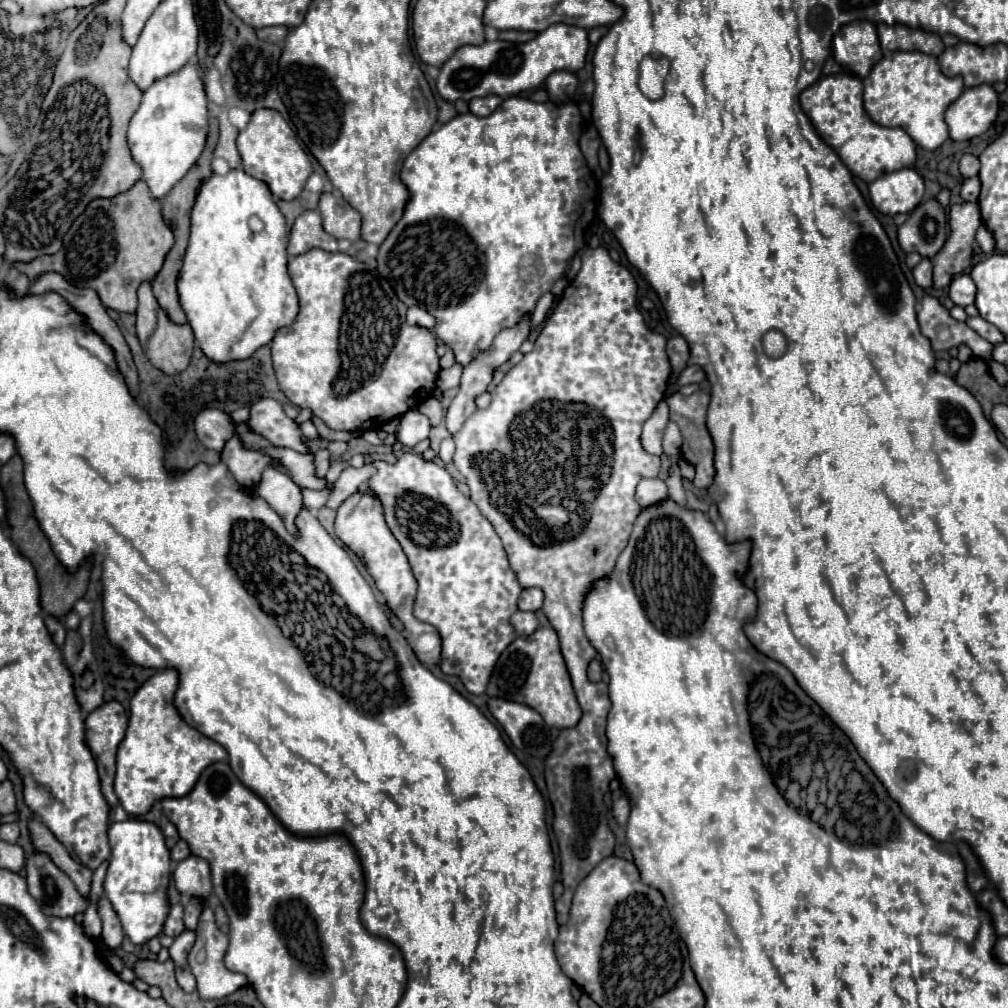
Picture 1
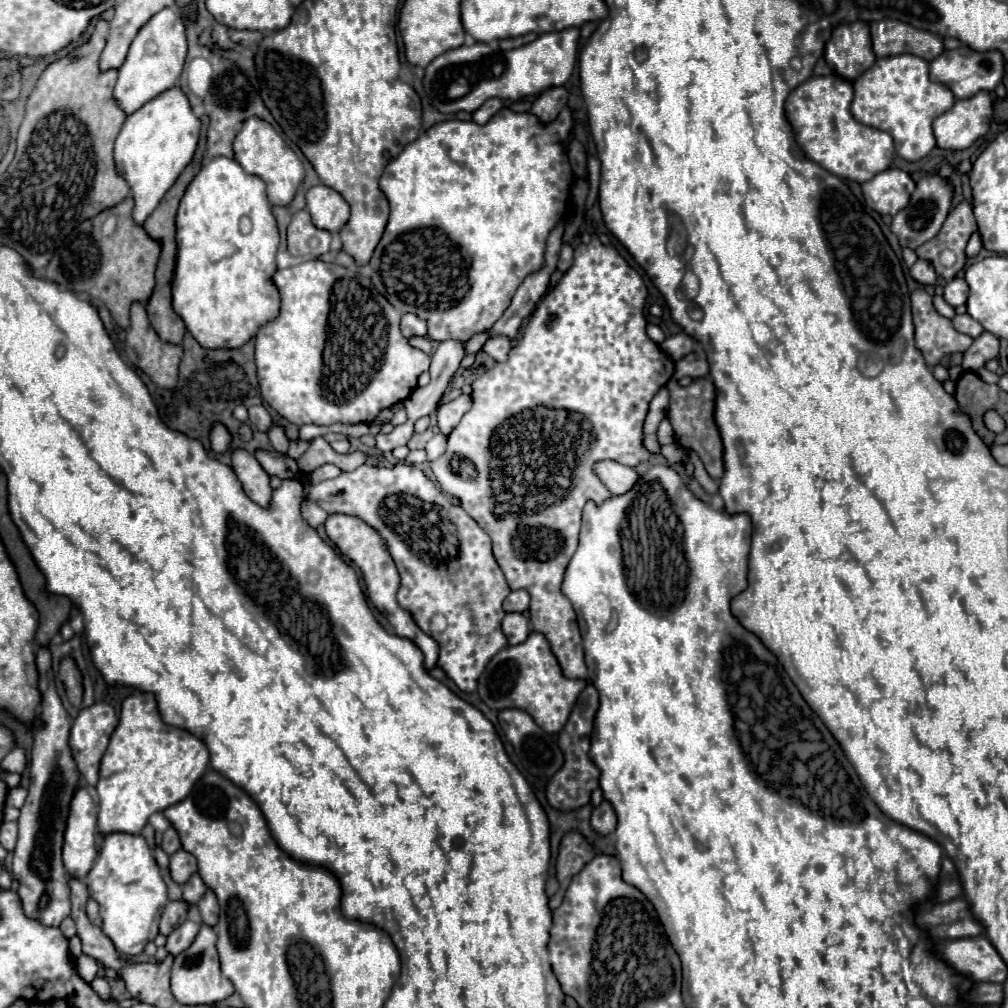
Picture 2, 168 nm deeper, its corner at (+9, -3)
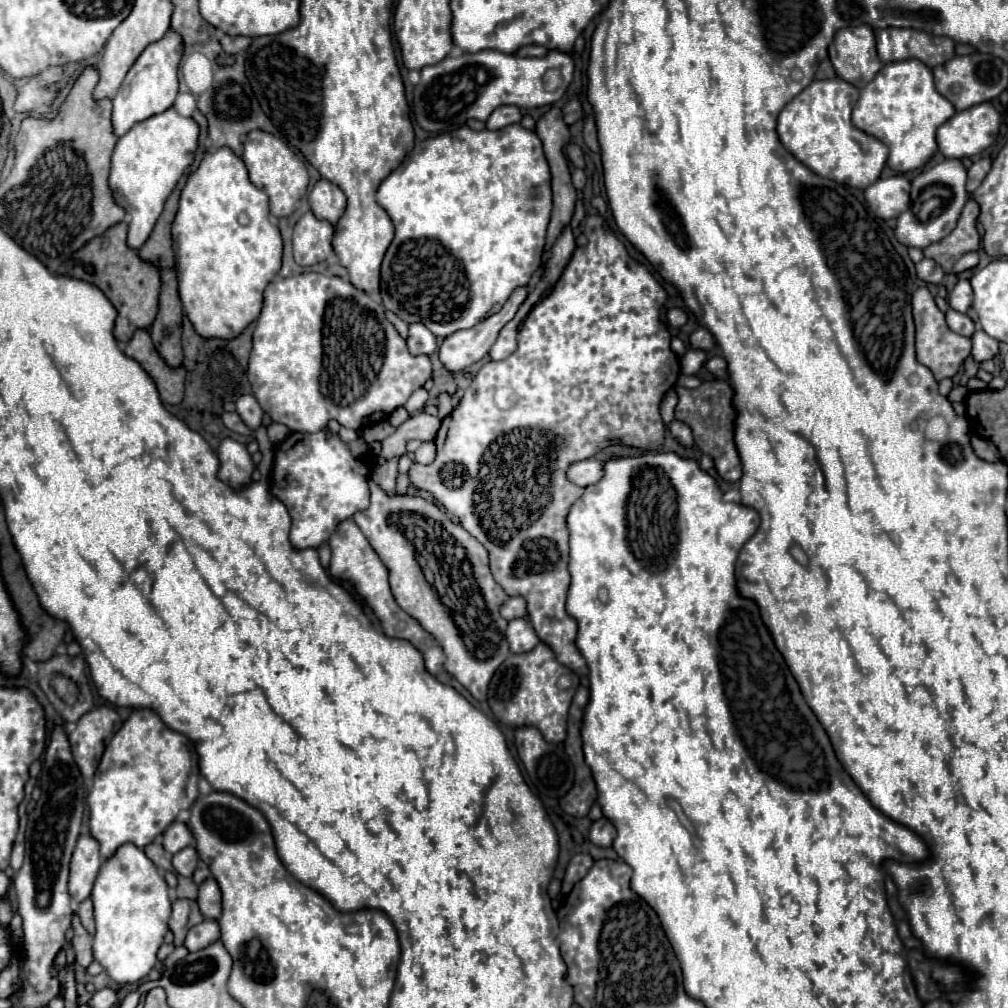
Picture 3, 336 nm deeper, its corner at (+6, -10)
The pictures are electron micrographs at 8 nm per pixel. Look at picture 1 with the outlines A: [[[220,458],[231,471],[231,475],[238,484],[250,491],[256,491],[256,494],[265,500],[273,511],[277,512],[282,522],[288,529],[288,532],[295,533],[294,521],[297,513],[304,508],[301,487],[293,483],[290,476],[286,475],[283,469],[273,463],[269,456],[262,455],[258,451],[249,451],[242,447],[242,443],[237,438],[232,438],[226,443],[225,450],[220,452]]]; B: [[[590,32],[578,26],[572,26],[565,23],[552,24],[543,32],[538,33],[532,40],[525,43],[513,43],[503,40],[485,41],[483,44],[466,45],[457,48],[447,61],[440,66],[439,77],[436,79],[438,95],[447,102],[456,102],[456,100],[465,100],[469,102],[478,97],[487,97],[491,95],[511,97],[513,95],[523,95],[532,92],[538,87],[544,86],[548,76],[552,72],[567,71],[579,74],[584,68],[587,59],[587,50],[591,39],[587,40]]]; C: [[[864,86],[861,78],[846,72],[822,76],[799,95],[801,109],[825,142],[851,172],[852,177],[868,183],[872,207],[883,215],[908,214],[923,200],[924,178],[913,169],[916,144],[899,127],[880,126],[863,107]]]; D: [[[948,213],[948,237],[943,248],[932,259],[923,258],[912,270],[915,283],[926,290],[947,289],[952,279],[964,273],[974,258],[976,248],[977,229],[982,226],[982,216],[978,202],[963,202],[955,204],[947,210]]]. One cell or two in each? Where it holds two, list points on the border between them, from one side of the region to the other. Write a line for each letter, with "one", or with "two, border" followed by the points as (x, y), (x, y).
A: two, border (272, 463), (269, 463), (262, 470), (256, 490)
B: one
C: two, border (911, 167), (900, 167), (895, 171), (885, 172), (868, 183)
D: two, border (931, 259), (932, 273), (933, 287)

